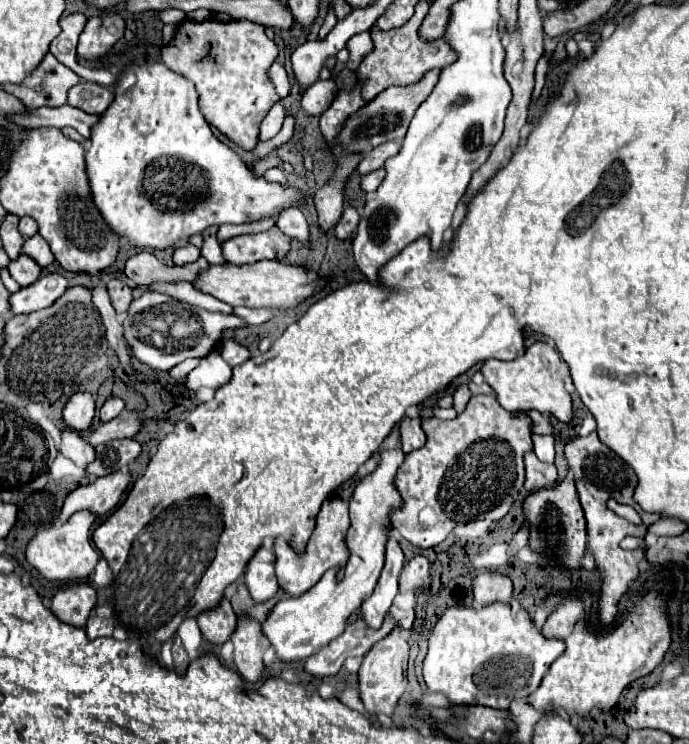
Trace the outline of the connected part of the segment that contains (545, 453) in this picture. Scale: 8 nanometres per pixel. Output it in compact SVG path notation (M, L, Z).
M532 434L534 440L534 454L542 460L542 462L554 462L554 436L552 434Z

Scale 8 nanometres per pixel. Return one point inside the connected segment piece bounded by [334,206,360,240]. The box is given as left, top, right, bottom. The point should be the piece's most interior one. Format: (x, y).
(349, 222)

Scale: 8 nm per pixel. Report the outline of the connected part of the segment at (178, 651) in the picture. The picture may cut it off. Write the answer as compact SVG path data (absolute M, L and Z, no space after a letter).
M178 636L174 638L174 644L172 644L172 656L174 656L174 670L180 672L180 674L186 672L186 668L190 664L190 658L188 658L188 654L182 646L182 640Z

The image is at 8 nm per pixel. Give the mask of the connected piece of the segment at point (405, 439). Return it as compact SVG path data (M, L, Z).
M404 418L400 424L400 444L402 452L408 454L426 444L426 434L420 428L420 418Z

